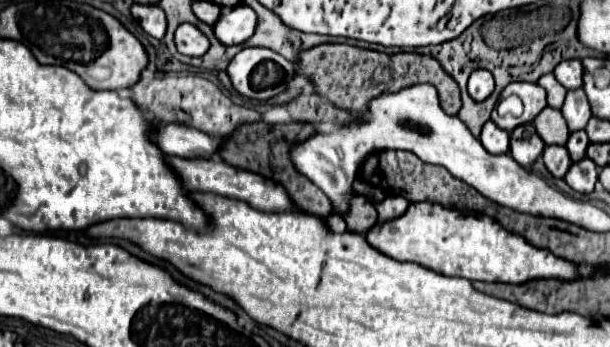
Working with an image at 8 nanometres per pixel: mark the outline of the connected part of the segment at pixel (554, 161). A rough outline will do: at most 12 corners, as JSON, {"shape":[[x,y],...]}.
{"shape":[[546,146],[548,172],[564,178],[572,164],[566,146]]}

